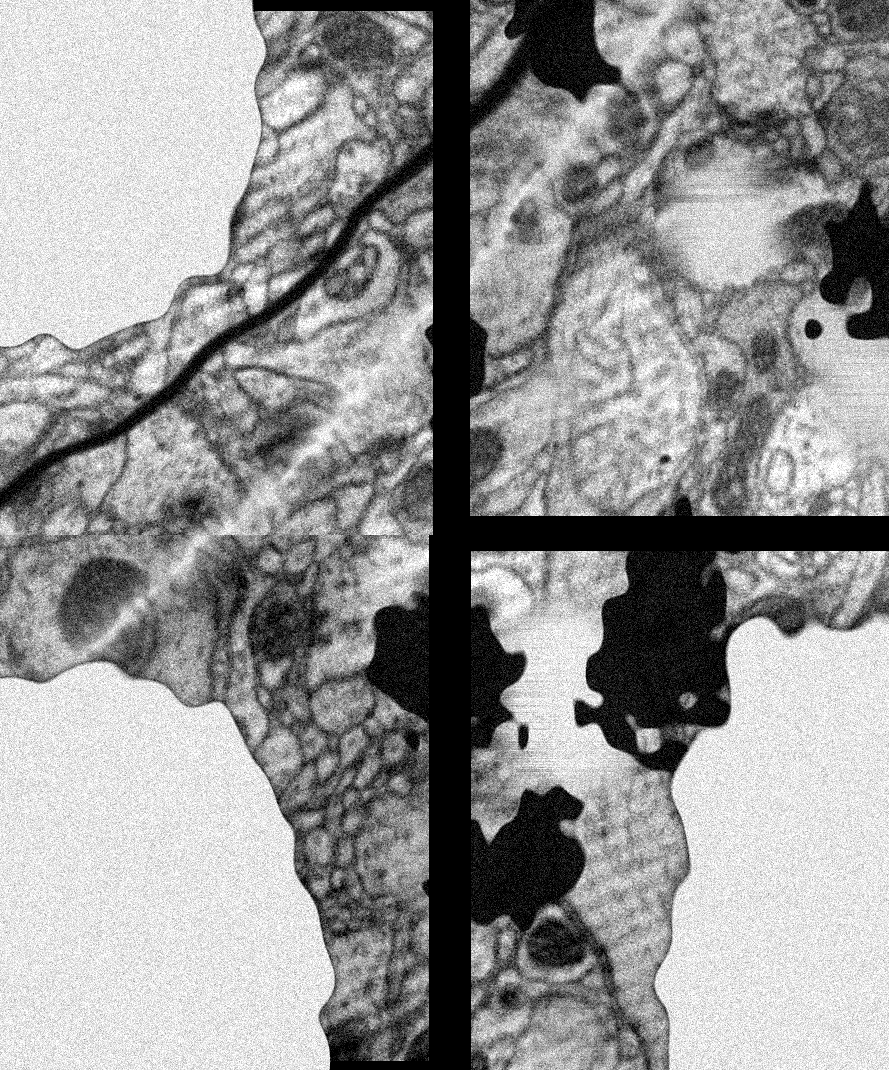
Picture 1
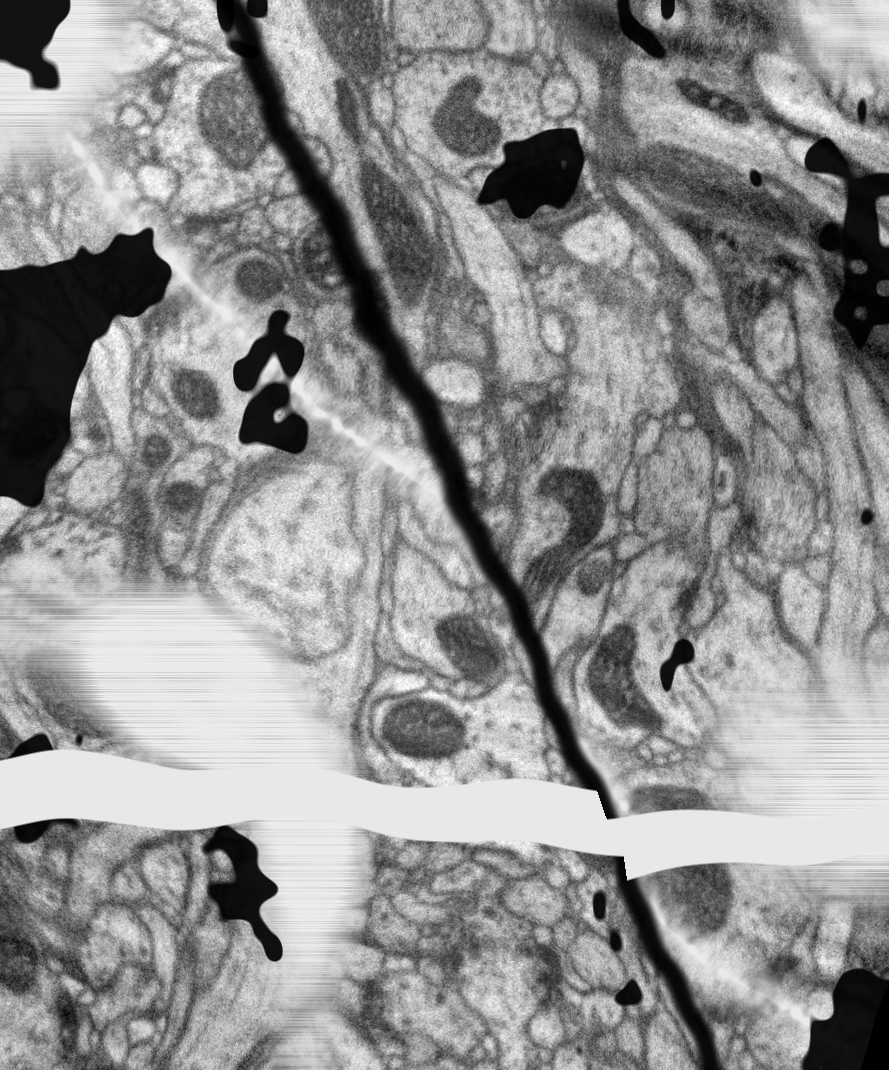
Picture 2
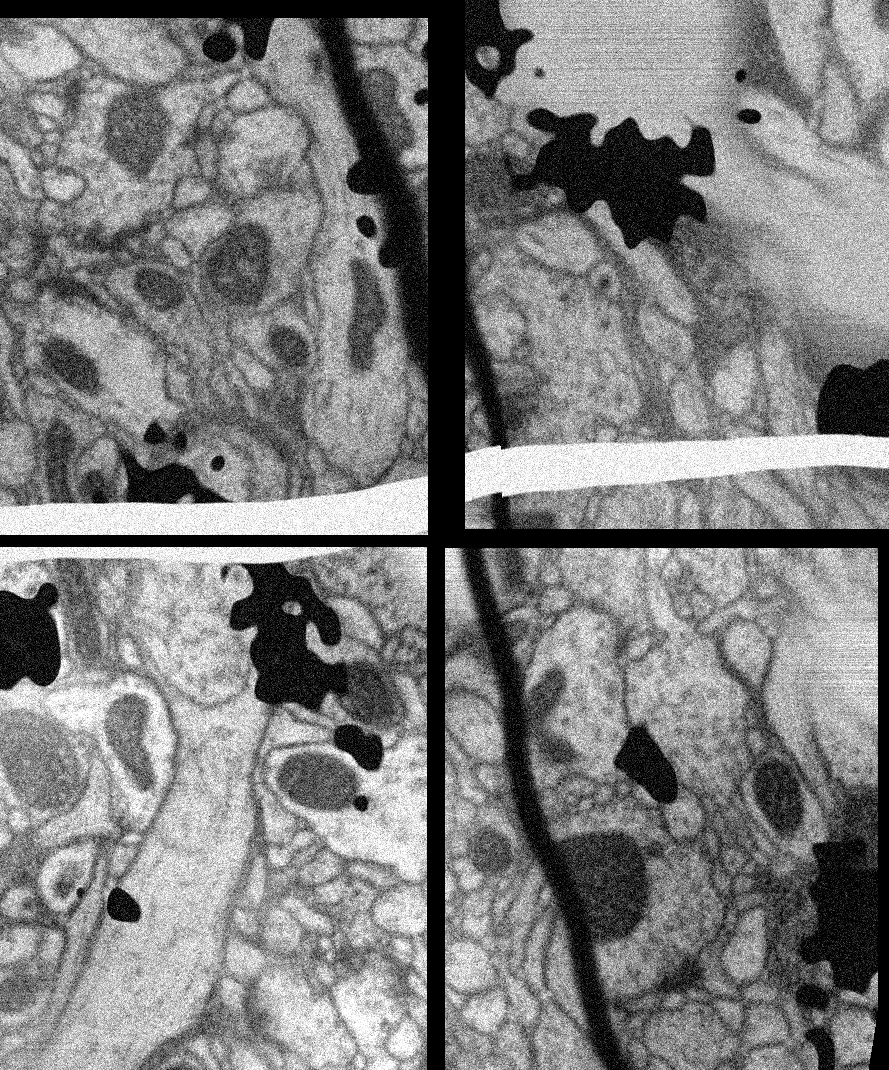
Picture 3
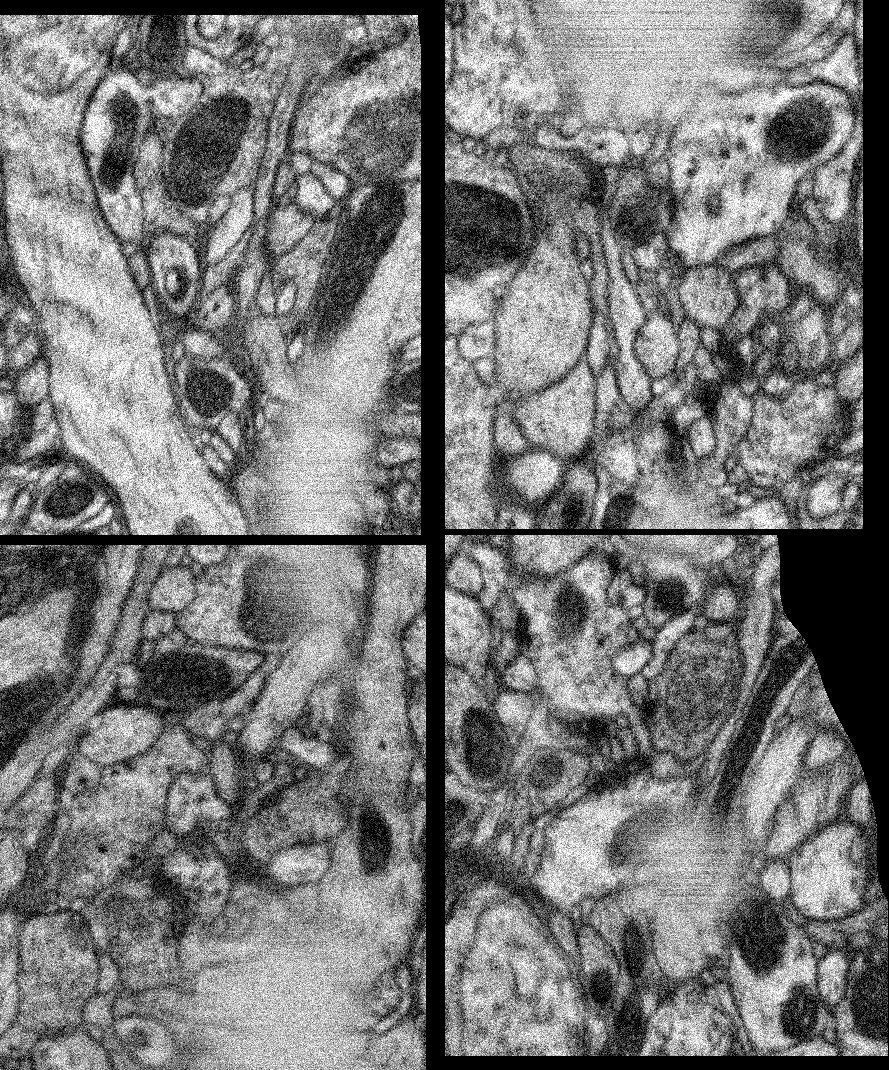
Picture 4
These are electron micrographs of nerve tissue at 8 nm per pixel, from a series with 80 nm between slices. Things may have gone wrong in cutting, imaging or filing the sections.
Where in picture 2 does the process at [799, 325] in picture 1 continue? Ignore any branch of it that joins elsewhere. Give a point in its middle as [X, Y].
[97, 480]

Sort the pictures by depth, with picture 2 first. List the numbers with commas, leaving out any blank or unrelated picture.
2, 3, 4, 1

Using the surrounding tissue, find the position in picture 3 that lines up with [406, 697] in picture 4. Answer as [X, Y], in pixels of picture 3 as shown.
[321, 187]

